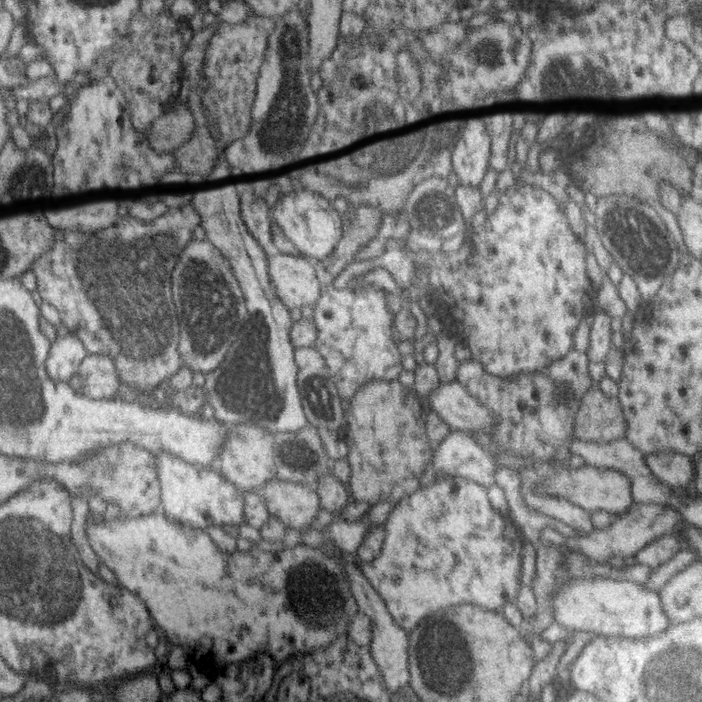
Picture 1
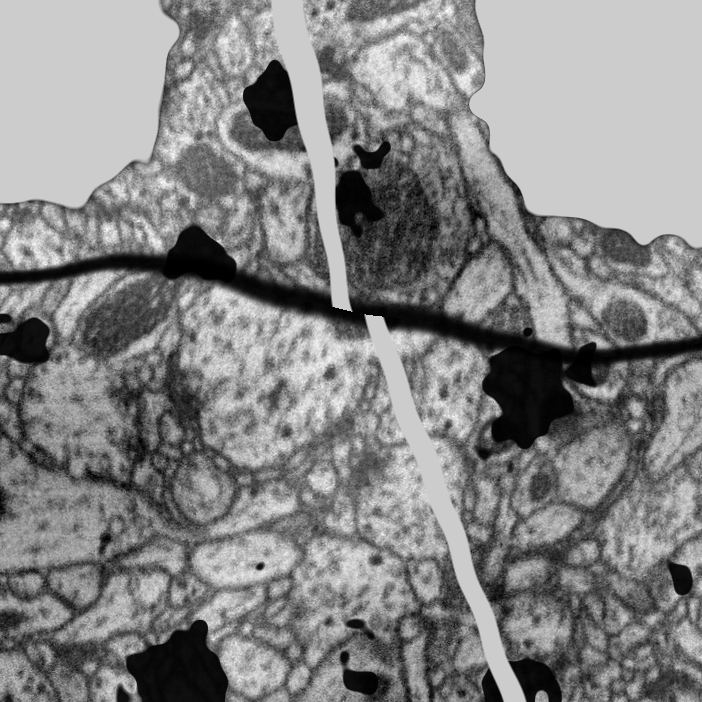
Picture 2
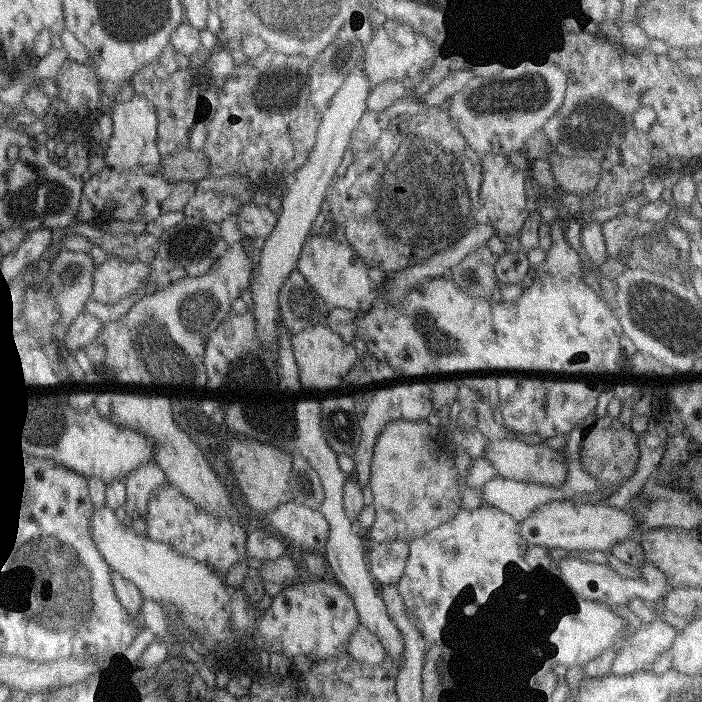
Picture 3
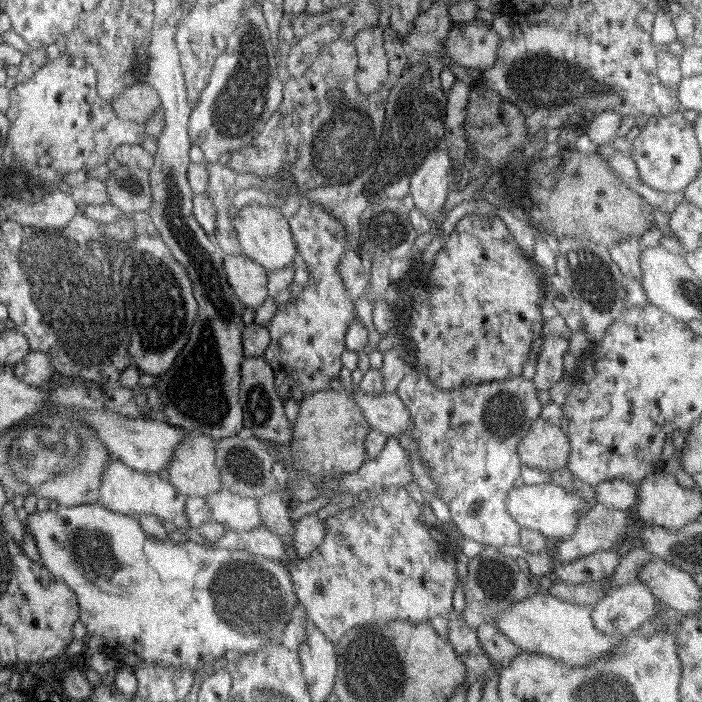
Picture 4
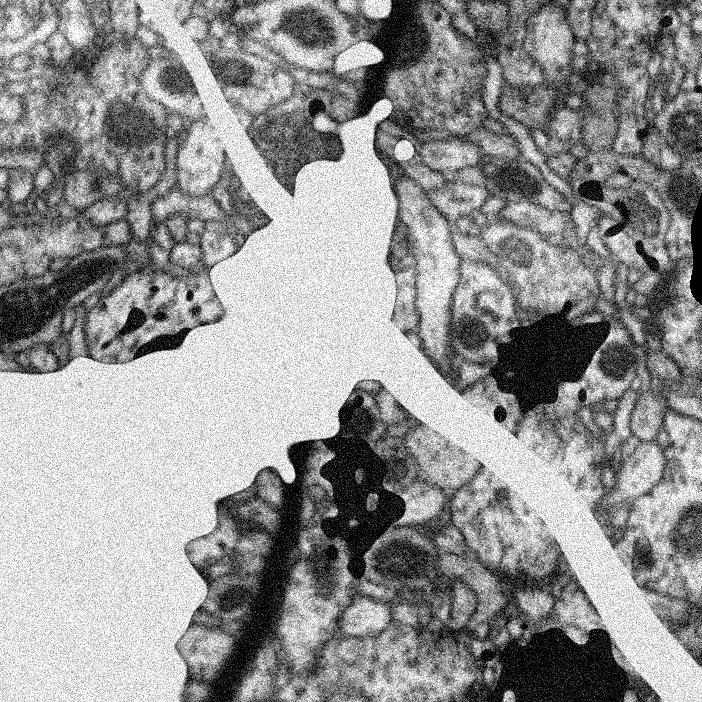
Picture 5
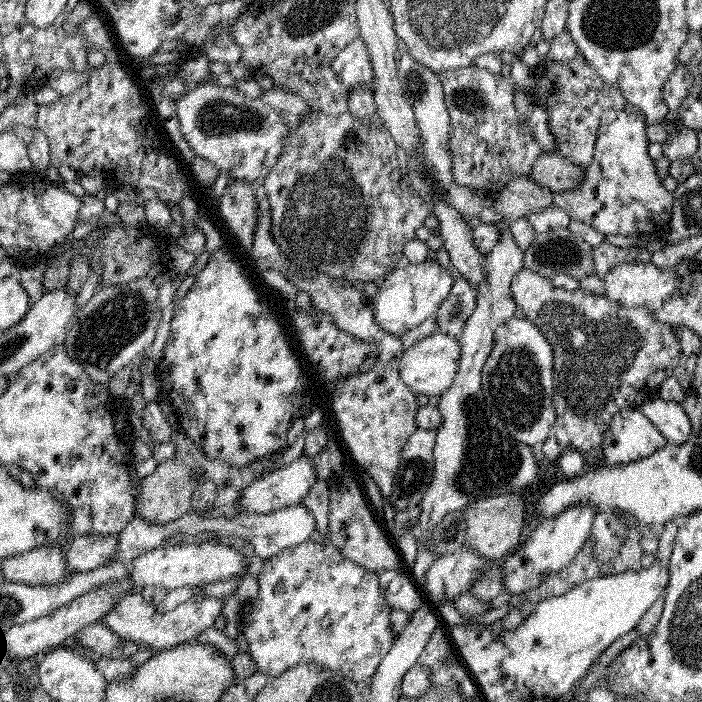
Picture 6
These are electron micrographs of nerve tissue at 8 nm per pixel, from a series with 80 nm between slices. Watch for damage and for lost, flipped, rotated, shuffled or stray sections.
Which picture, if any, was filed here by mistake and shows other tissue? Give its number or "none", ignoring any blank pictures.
none

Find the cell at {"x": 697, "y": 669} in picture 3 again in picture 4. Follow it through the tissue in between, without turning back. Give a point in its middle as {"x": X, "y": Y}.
{"x": 621, "y": 612}

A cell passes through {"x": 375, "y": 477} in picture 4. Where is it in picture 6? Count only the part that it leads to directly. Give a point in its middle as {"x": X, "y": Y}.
{"x": 270, "y": 534}

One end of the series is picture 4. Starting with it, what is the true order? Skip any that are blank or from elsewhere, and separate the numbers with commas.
4, 1, 6, 3, 2, 5

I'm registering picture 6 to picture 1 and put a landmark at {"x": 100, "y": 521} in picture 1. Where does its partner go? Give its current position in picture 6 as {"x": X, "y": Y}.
{"x": 640, "y": 575}

